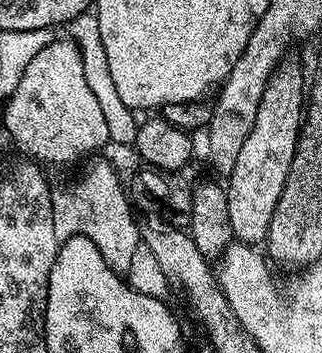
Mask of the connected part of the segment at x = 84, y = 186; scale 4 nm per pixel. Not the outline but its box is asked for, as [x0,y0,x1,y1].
[52,161,142,275]

